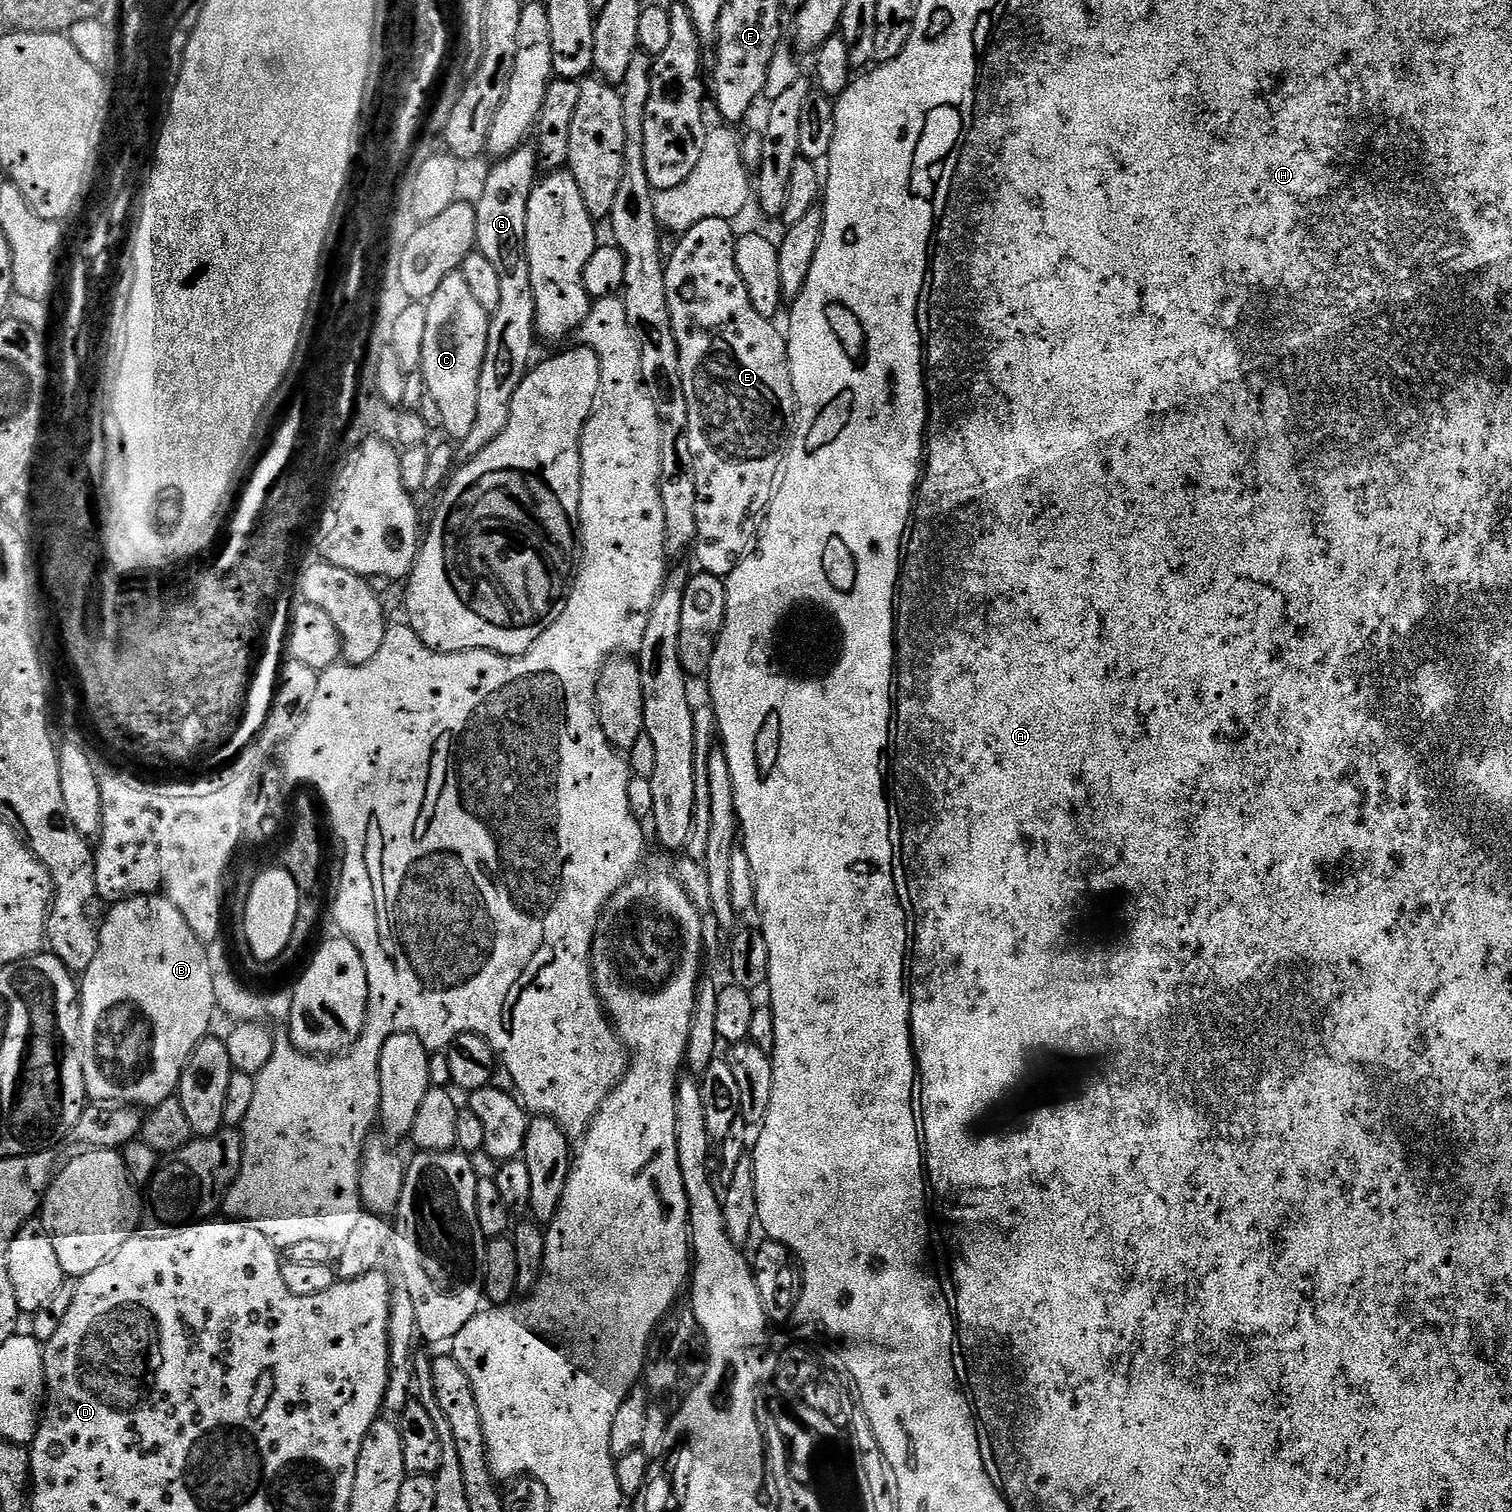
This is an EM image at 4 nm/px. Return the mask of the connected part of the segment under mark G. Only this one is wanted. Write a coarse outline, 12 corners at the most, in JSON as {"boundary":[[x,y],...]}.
{"boundary":[[535,147],[515,148],[475,201],[476,248],[502,298],[488,321],[478,415],[459,455],[506,430],[538,344],[526,254]]}

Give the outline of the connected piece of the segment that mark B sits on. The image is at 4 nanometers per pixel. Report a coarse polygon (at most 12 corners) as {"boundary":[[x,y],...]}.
{"boundary":[[170,901],[107,909],[78,984],[87,1099],[152,1108],[217,1015]]}

